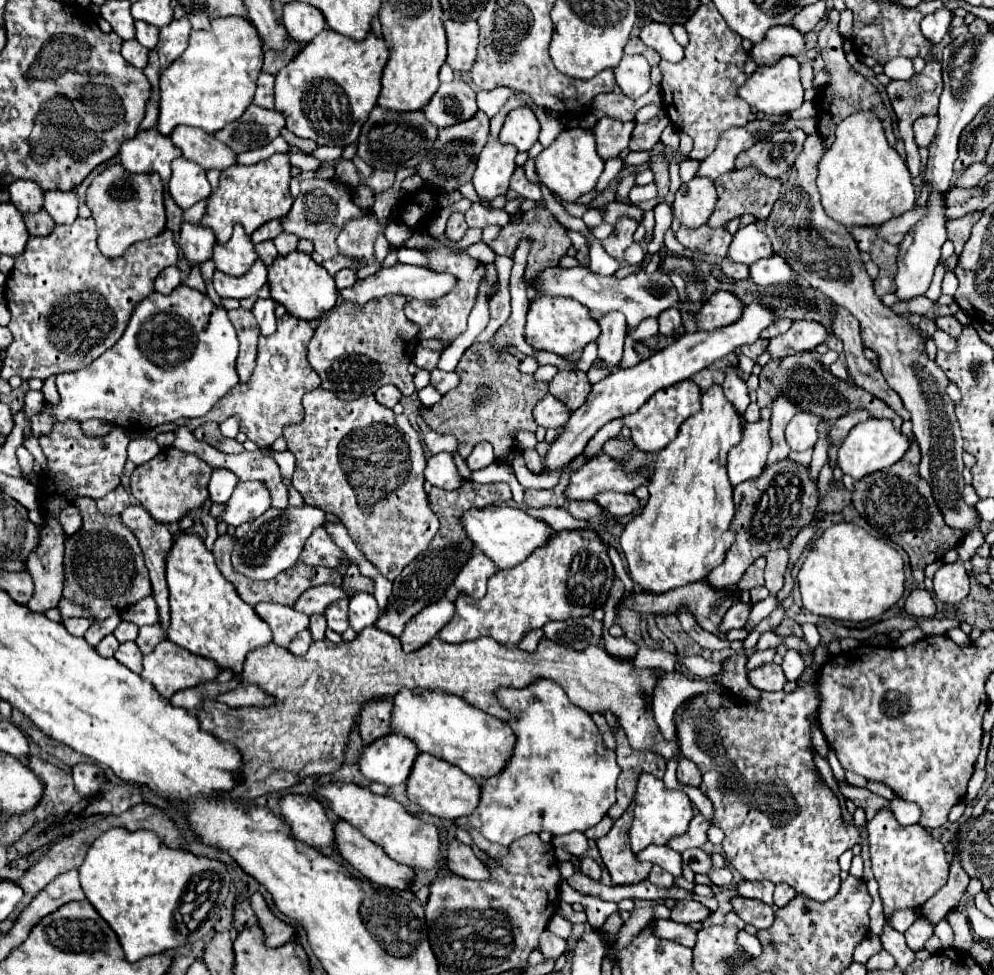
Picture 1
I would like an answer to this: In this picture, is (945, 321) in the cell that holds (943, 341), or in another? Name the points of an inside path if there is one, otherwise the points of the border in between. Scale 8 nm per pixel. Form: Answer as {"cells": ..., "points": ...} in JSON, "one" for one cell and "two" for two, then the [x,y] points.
{"cells":"two","points":[[939,329],[941,331],[948,332],[949,335],[955,336],[957,339]]}

